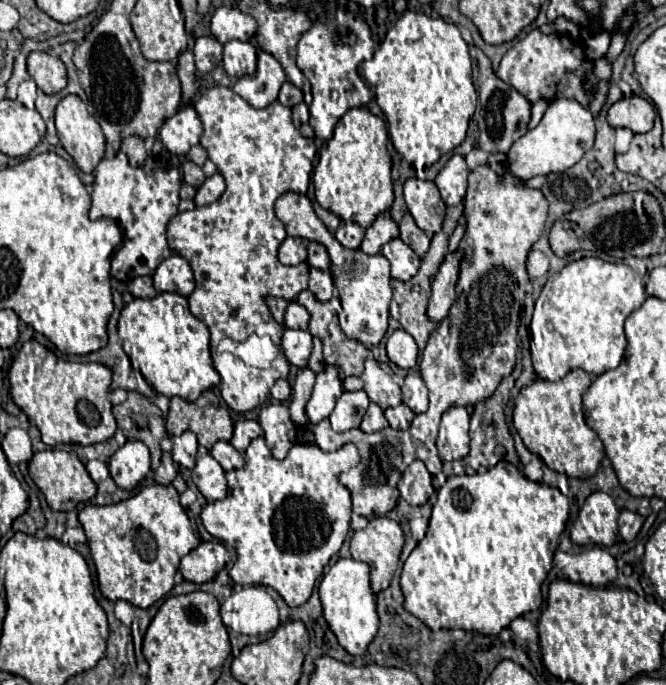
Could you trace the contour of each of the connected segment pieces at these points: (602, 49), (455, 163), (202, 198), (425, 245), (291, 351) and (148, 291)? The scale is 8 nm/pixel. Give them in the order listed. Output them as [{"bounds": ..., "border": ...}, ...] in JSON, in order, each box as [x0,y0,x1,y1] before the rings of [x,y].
[{"bounds":[584,32,610,62],"border":[[[598,32],[598,34],[594,34],[594,36],[586,42],[584,54],[586,54],[586,58],[588,58],[590,62],[594,62],[596,58],[600,58],[600,56],[606,54],[608,46],[610,46],[610,34]]]},{"bounds":[436,154,468,206],"border":[[[454,154],[448,164],[440,170],[440,174],[436,176],[436,186],[442,194],[442,200],[448,206],[456,206],[462,202],[464,194],[466,194],[466,184],[468,184],[468,166],[464,156]]]},{"bounds":[194,174,224,206],"border":[[[214,174],[210,178],[206,178],[206,182],[198,188],[196,196],[194,196],[194,204],[196,206],[206,206],[216,202],[224,192],[224,180],[220,174]]]},{"bounds":[400,212,430,258],"border":[[[406,212],[404,218],[400,220],[400,238],[402,238],[420,258],[422,258],[422,256],[426,254],[426,250],[430,248],[430,236],[416,226],[412,214],[408,214],[408,212]]]},{"bounds":[282,330,312,368],"border":[[[284,330],[282,352],[290,364],[306,368],[312,354],[312,334],[308,330]]]},{"bounds":[128,276,158,298],"border":[[[140,276],[140,278],[134,278],[132,284],[128,286],[130,294],[134,298],[154,298],[158,292],[154,290],[152,286],[152,276]]]}]

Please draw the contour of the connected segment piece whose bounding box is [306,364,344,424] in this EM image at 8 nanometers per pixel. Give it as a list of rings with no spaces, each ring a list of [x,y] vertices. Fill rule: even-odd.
[[[330,364],[324,366],[324,370],[320,374],[316,374],[314,392],[312,392],[312,398],[306,406],[308,420],[312,424],[318,424],[320,420],[328,418],[342,392],[344,390],[342,390],[342,382],[340,382],[340,376],[338,376],[338,368],[330,366]]]

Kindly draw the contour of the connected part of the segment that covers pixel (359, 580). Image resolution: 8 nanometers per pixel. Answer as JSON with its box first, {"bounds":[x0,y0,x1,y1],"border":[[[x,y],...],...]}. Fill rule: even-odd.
{"bounds":[318,558,380,656],"border":[[[340,558],[324,574],[318,590],[324,608],[324,618],[332,632],[336,634],[340,646],[352,656],[364,654],[370,642],[374,640],[380,624],[376,612],[376,594],[370,588],[370,568],[354,558]]]}

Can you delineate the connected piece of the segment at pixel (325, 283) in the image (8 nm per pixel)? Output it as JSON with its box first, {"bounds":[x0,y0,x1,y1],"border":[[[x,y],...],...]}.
{"bounds":[308,268,334,300],"border":[[[312,268],[310,270],[310,286],[308,290],[318,298],[318,300],[330,300],[334,296],[334,282],[332,282],[332,276],[328,272],[322,272],[322,270],[316,270]]]}

